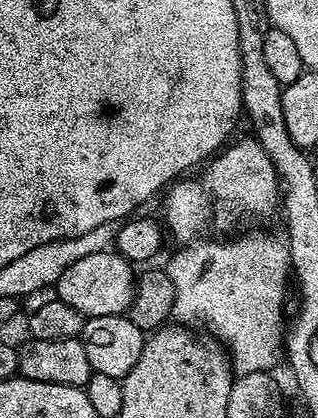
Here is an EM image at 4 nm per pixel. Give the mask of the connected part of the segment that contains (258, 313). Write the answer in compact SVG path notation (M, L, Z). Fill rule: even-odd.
M248 233L245 237L240 237L237 241L228 241L232 239L220 239L224 241L208 241L209 239L197 239L191 243L185 244L181 253L176 253L166 262L166 268L170 279L176 288L174 295L174 307L172 308L172 317L179 324L185 327L195 326L198 324L208 324L207 332L211 334L215 340L224 346L232 363L232 368L237 374L241 373L267 373L275 370L276 360L282 357L282 340L284 337L284 329L280 324L284 321L284 292L288 289L288 281L290 285L290 258L288 255L288 243L283 236L272 238L267 237L264 233Z

